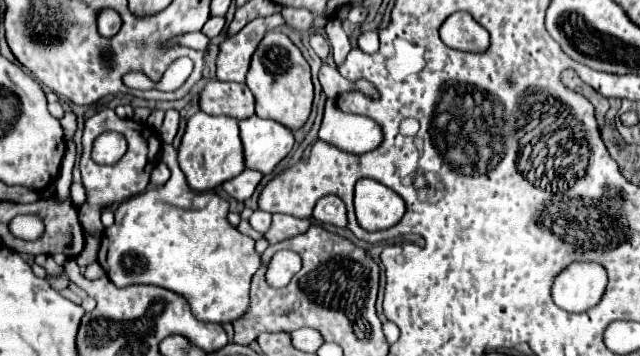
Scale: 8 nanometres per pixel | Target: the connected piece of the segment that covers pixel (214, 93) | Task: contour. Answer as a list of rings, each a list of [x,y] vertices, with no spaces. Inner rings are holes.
[[[210,81],[200,93],[200,109],[208,115],[246,119],[254,115],[254,97],[244,83]]]

